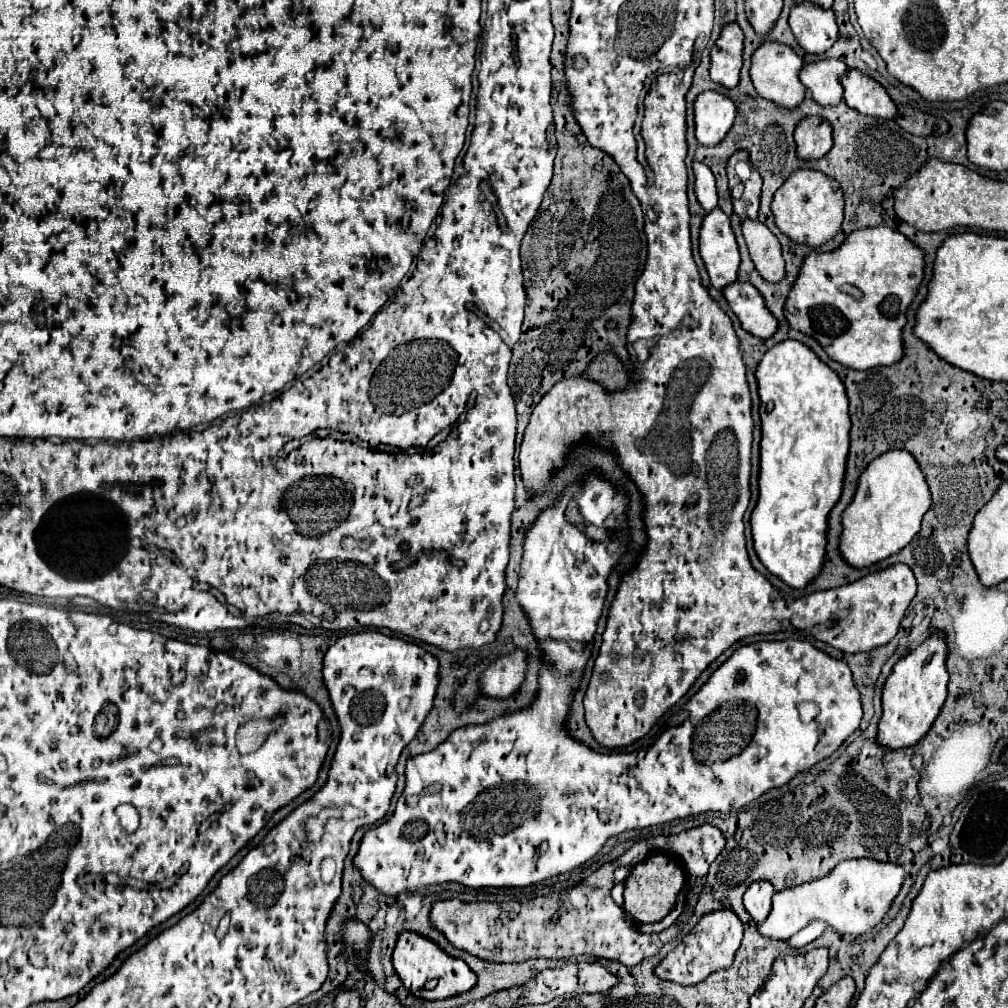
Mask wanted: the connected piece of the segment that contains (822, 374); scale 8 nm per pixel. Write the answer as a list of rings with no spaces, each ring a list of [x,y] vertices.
[[[784,340],[774,344],[758,362],[754,372],[760,394],[760,476],[758,476],[758,504],[752,512],[752,538],[760,562],[782,582],[792,588],[804,588],[822,568],[826,554],[826,530],[828,512],[834,508],[842,494],[842,482],[846,472],[848,454],[848,398],[842,380],[818,360],[818,356],[798,344],[796,340]]]

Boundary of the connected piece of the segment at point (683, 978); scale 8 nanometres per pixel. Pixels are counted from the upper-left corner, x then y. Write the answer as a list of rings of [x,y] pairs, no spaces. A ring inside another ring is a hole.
[[[716,910],[704,914],[698,924],[684,936],[684,940],[666,954],[666,958],[654,968],[658,978],[670,980],[682,986],[692,986],[702,982],[706,976],[710,976],[714,970],[730,966],[734,960],[734,954],[742,942],[742,922],[732,910]]]

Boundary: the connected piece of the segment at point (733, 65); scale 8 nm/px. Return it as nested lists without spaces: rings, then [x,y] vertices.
[[[736,22],[726,24],[710,50],[710,78],[724,88],[734,88],[738,84],[742,68],[742,38],[742,30]]]

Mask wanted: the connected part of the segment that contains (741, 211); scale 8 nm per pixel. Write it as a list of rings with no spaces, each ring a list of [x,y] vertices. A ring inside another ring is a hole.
[[[752,168],[752,174],[744,184],[744,192],[738,200],[732,200],[734,212],[740,218],[758,218],[758,204],[760,204],[760,188],[762,188],[762,178],[756,168]]]

